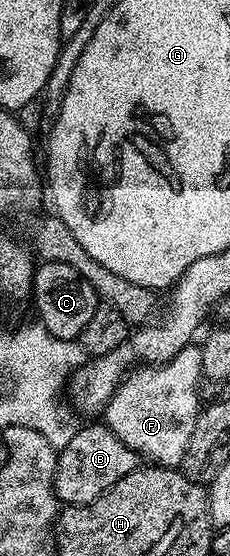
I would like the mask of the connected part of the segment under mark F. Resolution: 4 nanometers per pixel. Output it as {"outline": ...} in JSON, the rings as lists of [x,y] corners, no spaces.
{"outline":[[[195,345],[181,349],[181,353],[177,353],[164,363],[132,369],[120,379],[119,388],[113,393],[113,397],[102,412],[102,422],[107,424],[110,431],[117,433],[117,437],[124,441],[125,445],[129,445],[136,454],[151,458],[148,460],[158,466],[176,468],[182,464],[185,446],[189,443],[189,438],[193,437],[193,425],[197,425],[197,417],[201,410],[199,383],[201,384],[202,374],[201,350]]]}

